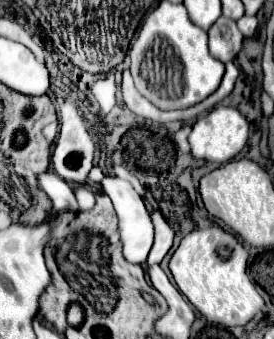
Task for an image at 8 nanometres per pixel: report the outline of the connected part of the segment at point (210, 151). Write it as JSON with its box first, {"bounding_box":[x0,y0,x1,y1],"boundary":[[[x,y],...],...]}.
{"bounding_box":[188,105,250,163],"boundary":[[[216,105],[208,115],[200,117],[194,123],[192,133],[188,135],[188,143],[190,143],[190,151],[194,159],[212,161],[212,163],[228,163],[244,149],[248,135],[250,135],[250,123],[236,107]]]}

